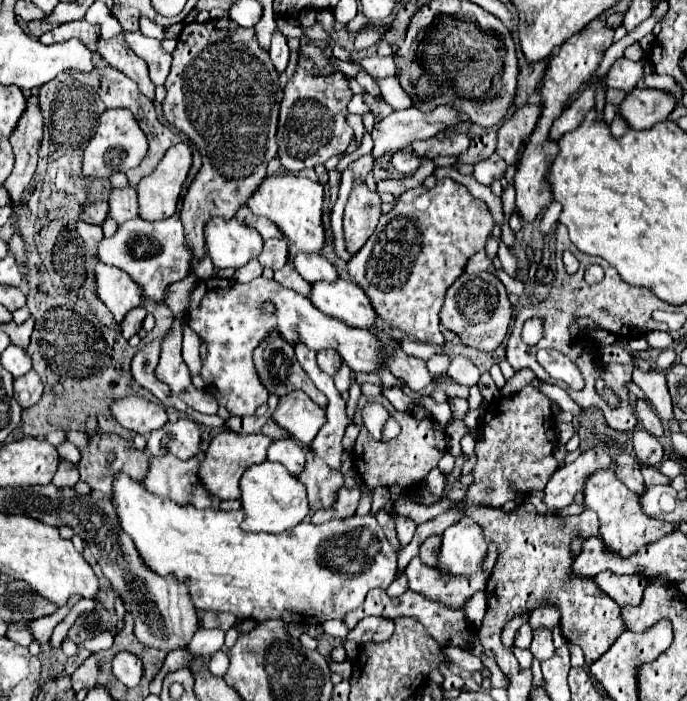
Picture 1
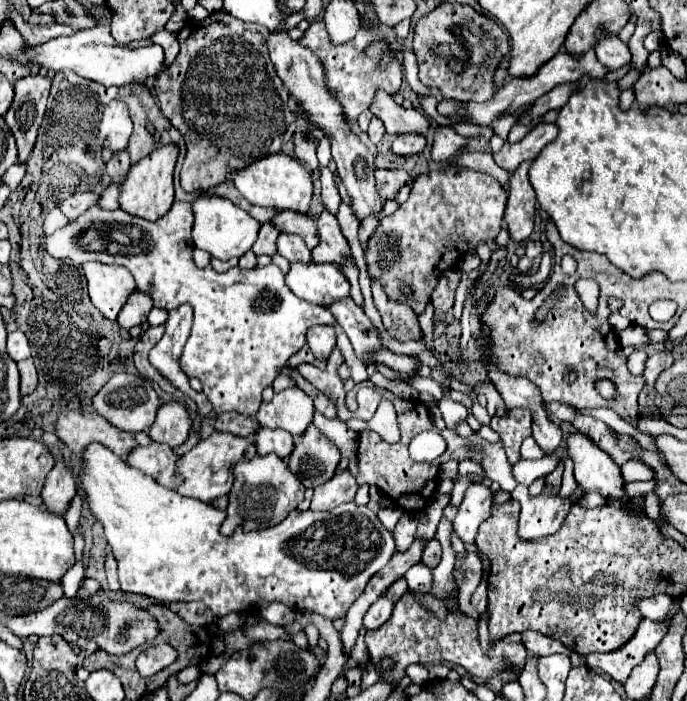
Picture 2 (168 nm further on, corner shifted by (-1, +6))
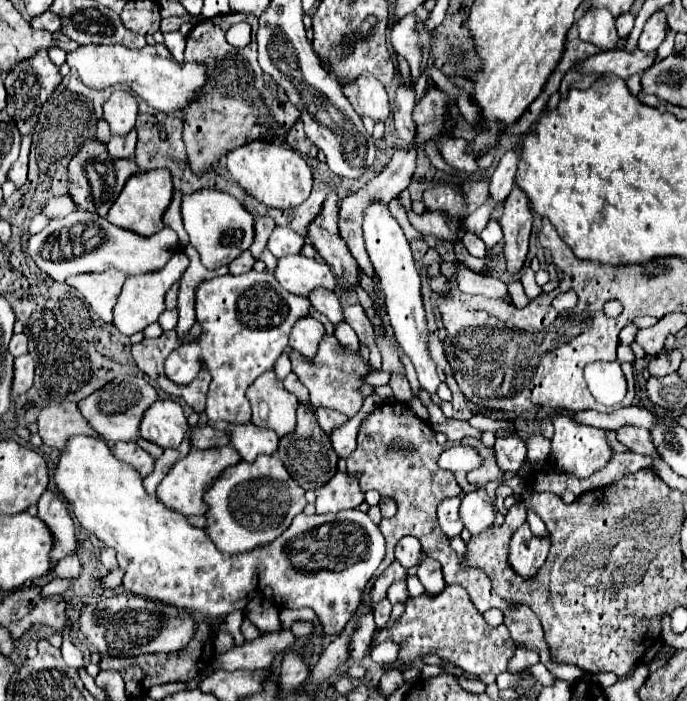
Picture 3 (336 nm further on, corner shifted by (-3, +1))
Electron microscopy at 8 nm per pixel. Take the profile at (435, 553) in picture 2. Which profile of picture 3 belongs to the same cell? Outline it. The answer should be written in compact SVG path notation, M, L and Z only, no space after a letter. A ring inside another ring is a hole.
M424 559L420 563L416 575L418 575L420 583L424 585L426 595L438 595L446 587L444 577L442 577L442 569L440 569L438 561L434 561L434 559Z

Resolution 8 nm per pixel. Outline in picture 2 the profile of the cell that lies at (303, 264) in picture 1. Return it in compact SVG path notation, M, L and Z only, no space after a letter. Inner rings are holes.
M280 234L278 254L290 262L312 262L312 252L306 248L304 240L294 234Z

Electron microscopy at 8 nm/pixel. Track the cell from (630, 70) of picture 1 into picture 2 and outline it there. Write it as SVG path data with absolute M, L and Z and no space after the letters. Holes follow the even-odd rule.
M604 36L596 44L596 56L598 56L600 64L610 72L620 70L624 64L628 64L632 60L628 46L618 36Z

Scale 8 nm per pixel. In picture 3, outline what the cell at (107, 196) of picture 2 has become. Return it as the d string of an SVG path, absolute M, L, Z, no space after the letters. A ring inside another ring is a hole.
M92 139L82 145L78 155L74 155L68 165L68 177L70 177L68 195L72 197L72 201L76 203L78 209L86 209L90 213L98 213L100 217L104 217L108 213L108 209L112 207L114 199L120 195L124 183L134 173L138 173L138 165L134 159L110 157L106 145L98 139Z

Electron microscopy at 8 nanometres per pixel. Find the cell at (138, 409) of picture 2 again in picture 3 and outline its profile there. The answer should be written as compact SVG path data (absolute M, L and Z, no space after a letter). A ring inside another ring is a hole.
M120 375L106 383L102 389L94 391L86 399L78 401L80 413L86 417L88 425L104 439L104 441L132 441L138 437L138 425L142 421L144 411L158 399L156 389L142 377Z

